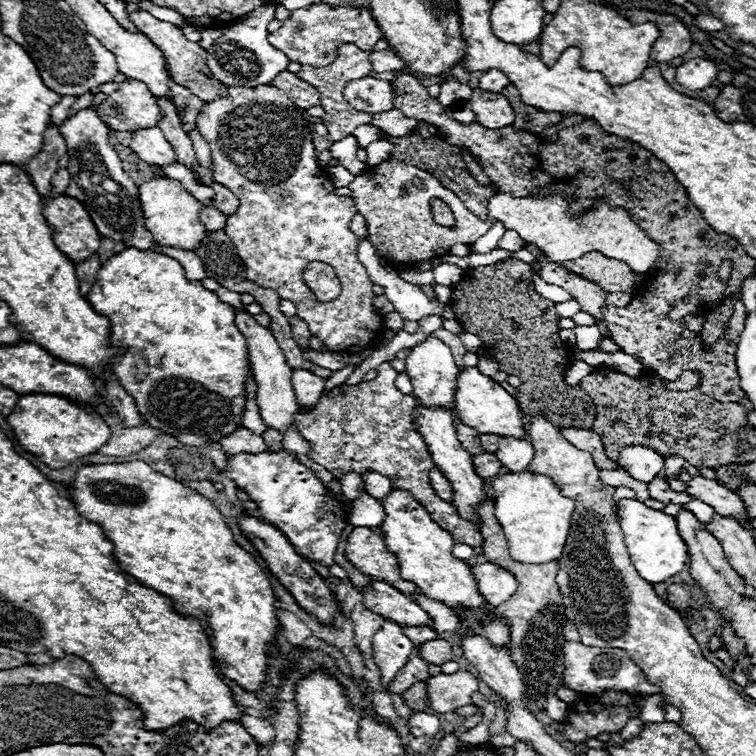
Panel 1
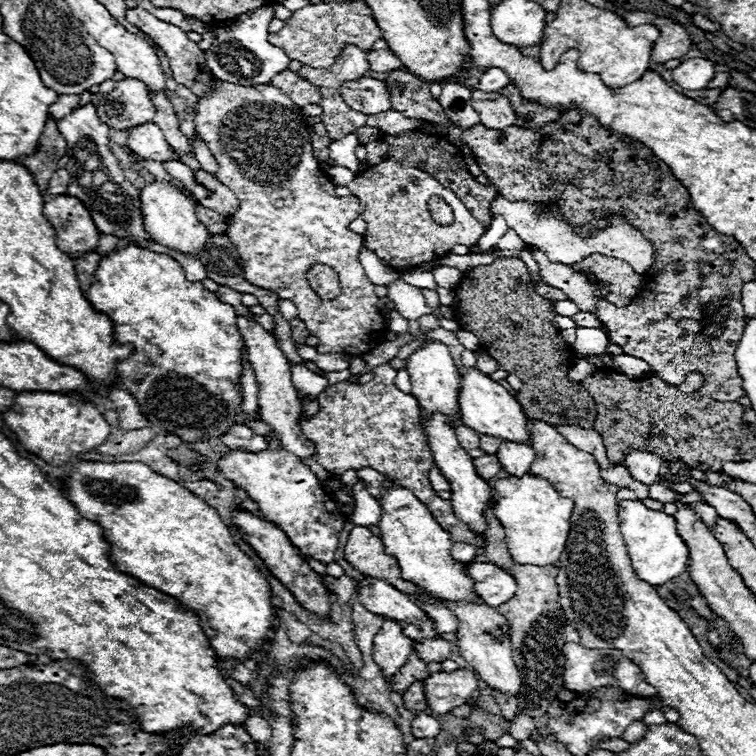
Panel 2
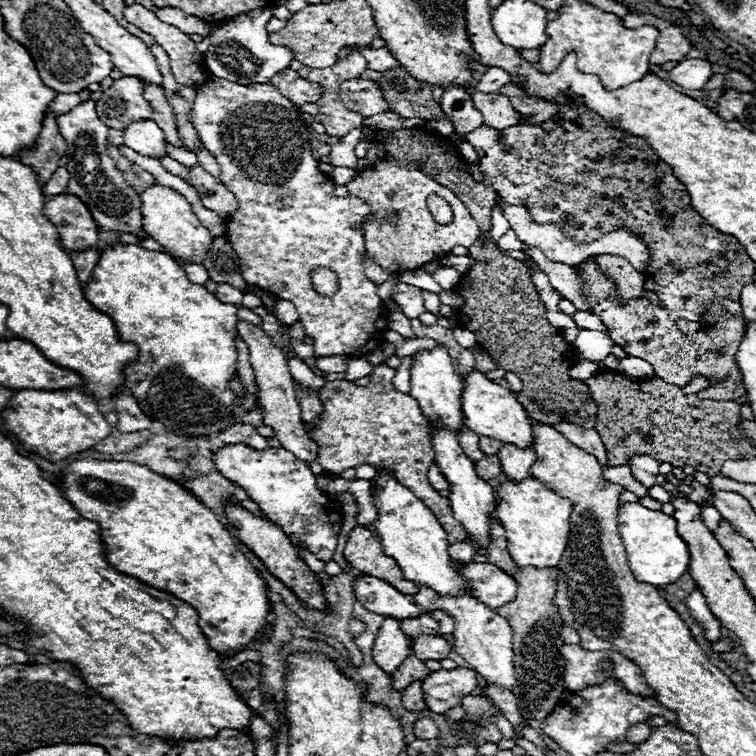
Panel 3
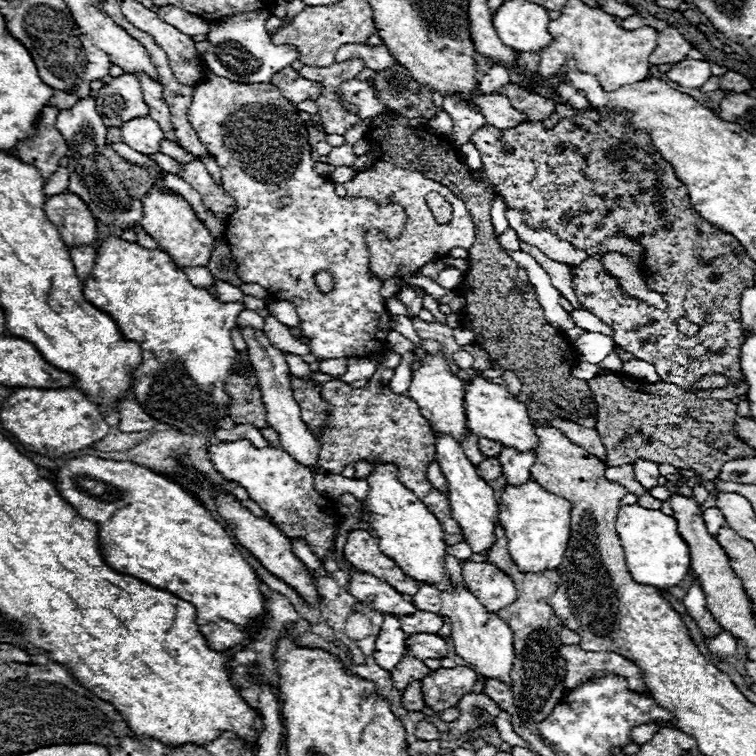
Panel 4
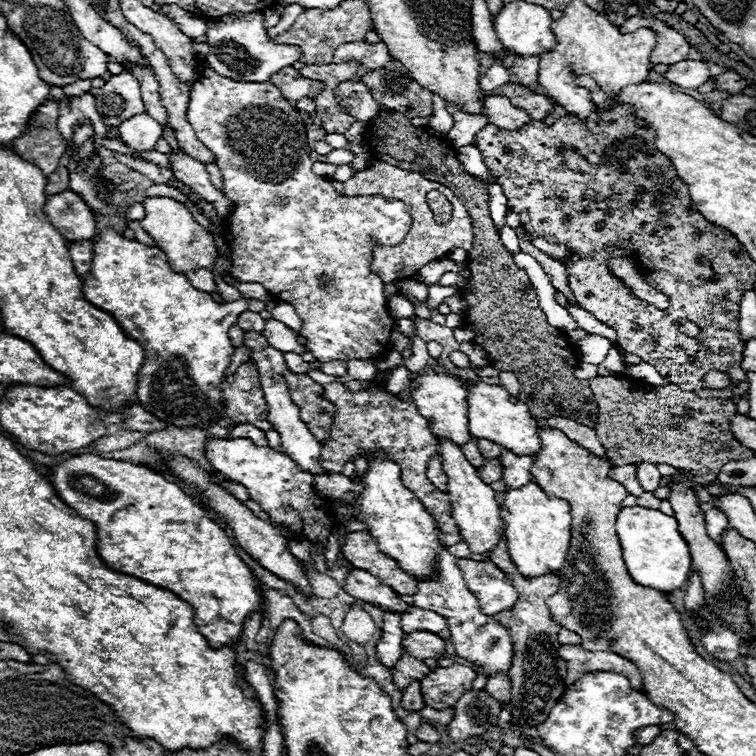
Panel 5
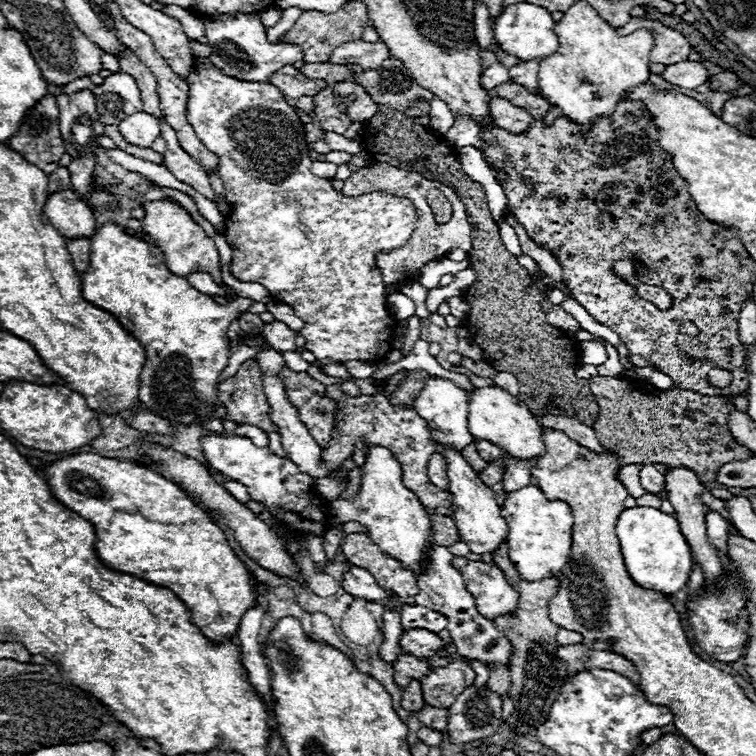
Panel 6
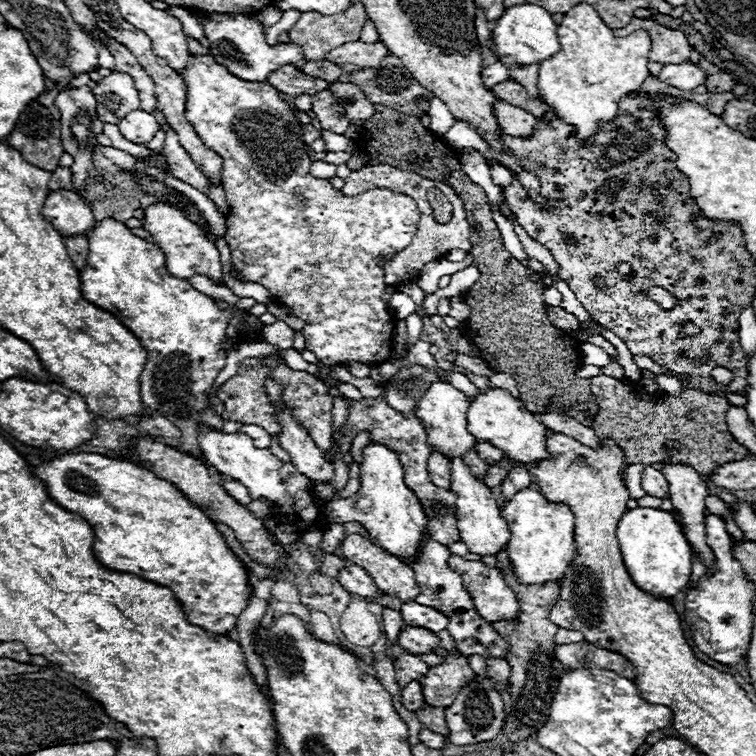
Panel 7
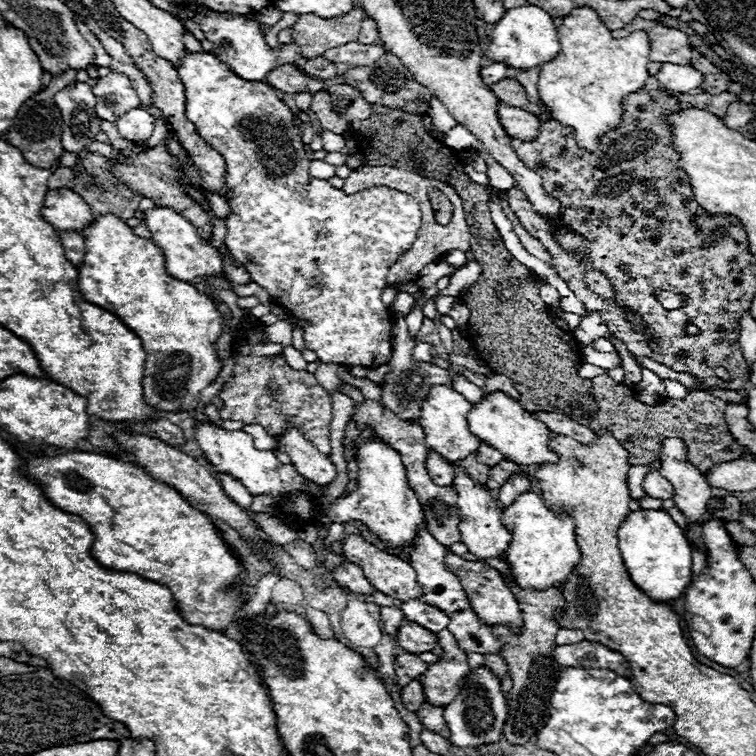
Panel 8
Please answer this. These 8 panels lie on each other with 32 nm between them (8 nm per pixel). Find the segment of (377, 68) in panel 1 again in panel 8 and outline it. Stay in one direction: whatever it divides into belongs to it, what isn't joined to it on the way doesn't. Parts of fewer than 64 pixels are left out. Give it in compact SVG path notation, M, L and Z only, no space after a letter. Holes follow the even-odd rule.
M348 42L338 48L330 48L326 52L326 60L334 64L350 64L350 66L374 66L376 60L386 52L384 46L376 44L360 44L360 42Z

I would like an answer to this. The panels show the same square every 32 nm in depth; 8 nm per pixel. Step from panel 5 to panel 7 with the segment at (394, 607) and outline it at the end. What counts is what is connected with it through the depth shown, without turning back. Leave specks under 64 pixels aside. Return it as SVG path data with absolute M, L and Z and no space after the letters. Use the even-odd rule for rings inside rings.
M348 566L340 572L338 576L338 582L342 584L342 588L350 594L356 594L356 596L362 596L362 598L378 598L378 596L384 596L384 592L374 584L372 576L360 568L360 566Z

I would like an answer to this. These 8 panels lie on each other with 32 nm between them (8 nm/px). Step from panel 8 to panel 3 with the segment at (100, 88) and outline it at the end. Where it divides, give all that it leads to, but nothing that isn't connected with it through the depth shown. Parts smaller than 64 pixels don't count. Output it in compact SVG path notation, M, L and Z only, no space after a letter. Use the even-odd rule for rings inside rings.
M124 76L124 78L116 80L110 90L102 92L100 100L96 102L96 112L98 112L98 116L102 118L102 122L108 128L116 128L116 130L124 130L132 122L140 122L140 120L152 118L152 106L144 98L144 84L134 76Z

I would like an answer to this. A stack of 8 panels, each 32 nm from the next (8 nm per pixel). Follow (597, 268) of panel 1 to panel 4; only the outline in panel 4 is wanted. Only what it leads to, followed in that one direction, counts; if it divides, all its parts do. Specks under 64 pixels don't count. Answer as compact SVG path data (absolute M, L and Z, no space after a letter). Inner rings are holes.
M604 254L602 256L602 264L604 270L610 272L612 278L618 280L622 292L626 296L634 296L634 298L642 298L648 304L654 304L656 308L666 308L666 302L662 300L662 296L650 288L646 288L644 284L644 276L638 268L634 268L634 264L630 260L626 260L626 256L618 256L618 254Z

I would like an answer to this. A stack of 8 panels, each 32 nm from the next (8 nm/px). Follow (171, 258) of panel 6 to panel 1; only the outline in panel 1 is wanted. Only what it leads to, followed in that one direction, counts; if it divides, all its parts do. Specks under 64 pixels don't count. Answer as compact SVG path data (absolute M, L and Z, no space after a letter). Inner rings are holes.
M154 176L154 178L146 180L138 190L140 190L142 212L146 216L146 228L150 228L150 232L154 232L154 236L158 236L158 240L162 240L164 246L194 250L198 246L198 242L202 240L202 236L206 234L206 228L200 222L200 210L206 204L196 200L184 188L182 182L172 180L172 178Z

